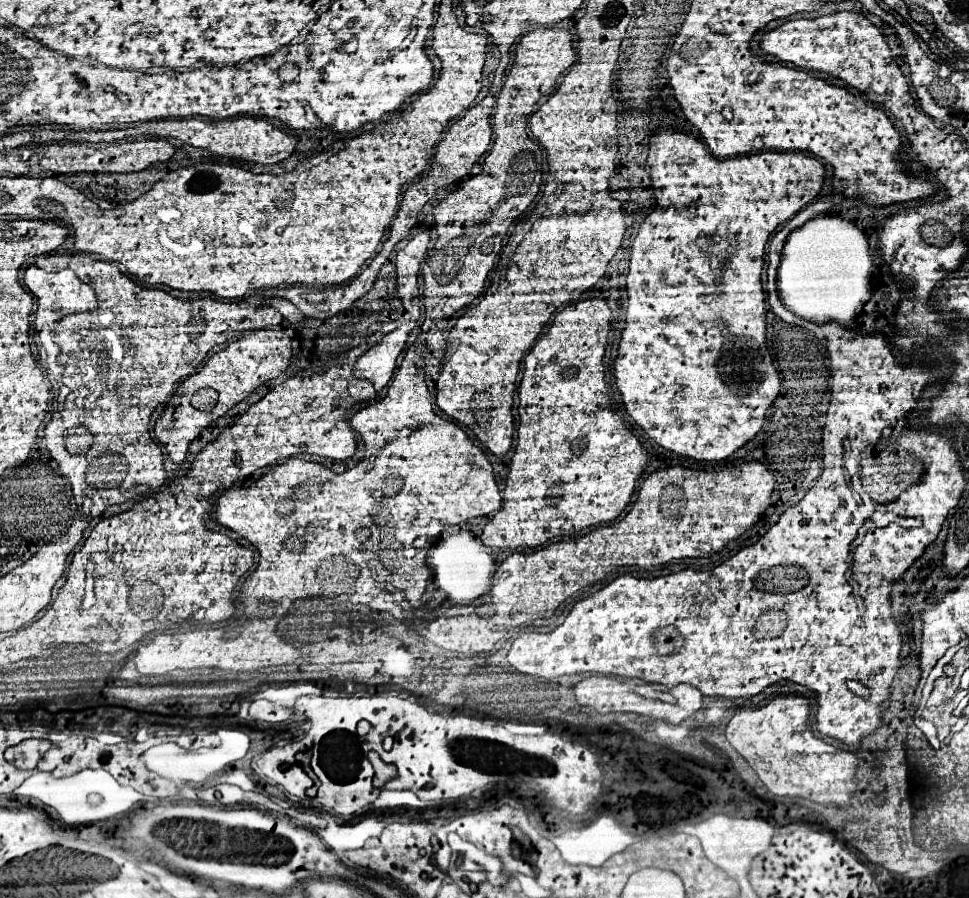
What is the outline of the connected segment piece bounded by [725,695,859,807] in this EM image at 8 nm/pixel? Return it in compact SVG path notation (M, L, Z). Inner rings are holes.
M777 697L767 707L761 709L741 709L733 715L733 729L725 731L727 741L735 747L735 751L749 763L749 767L759 775L763 785L779 797L803 797L815 803L833 803L833 805L851 805L851 797L855 791L855 771L857 771L857 755L851 751L841 751L823 739L819 739L809 727L809 701L805 697Z

